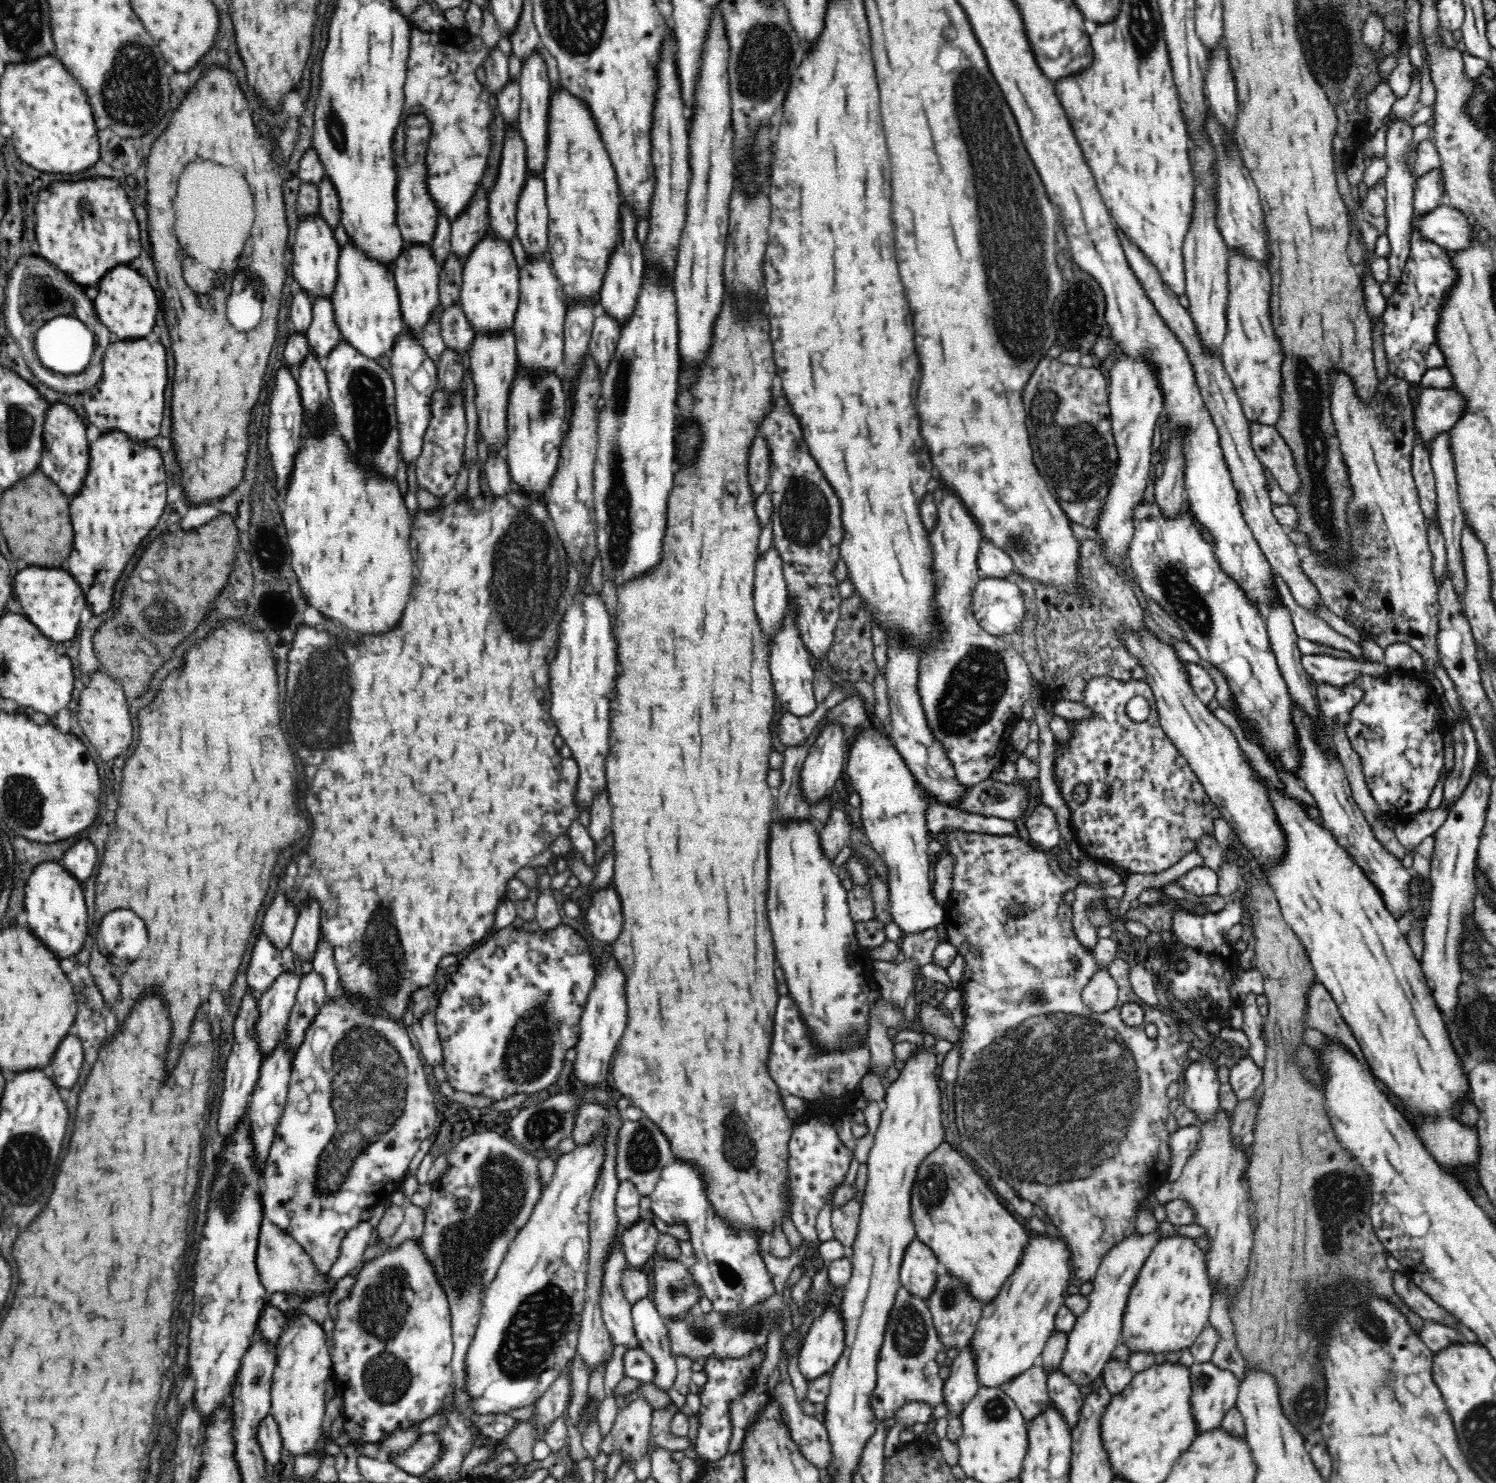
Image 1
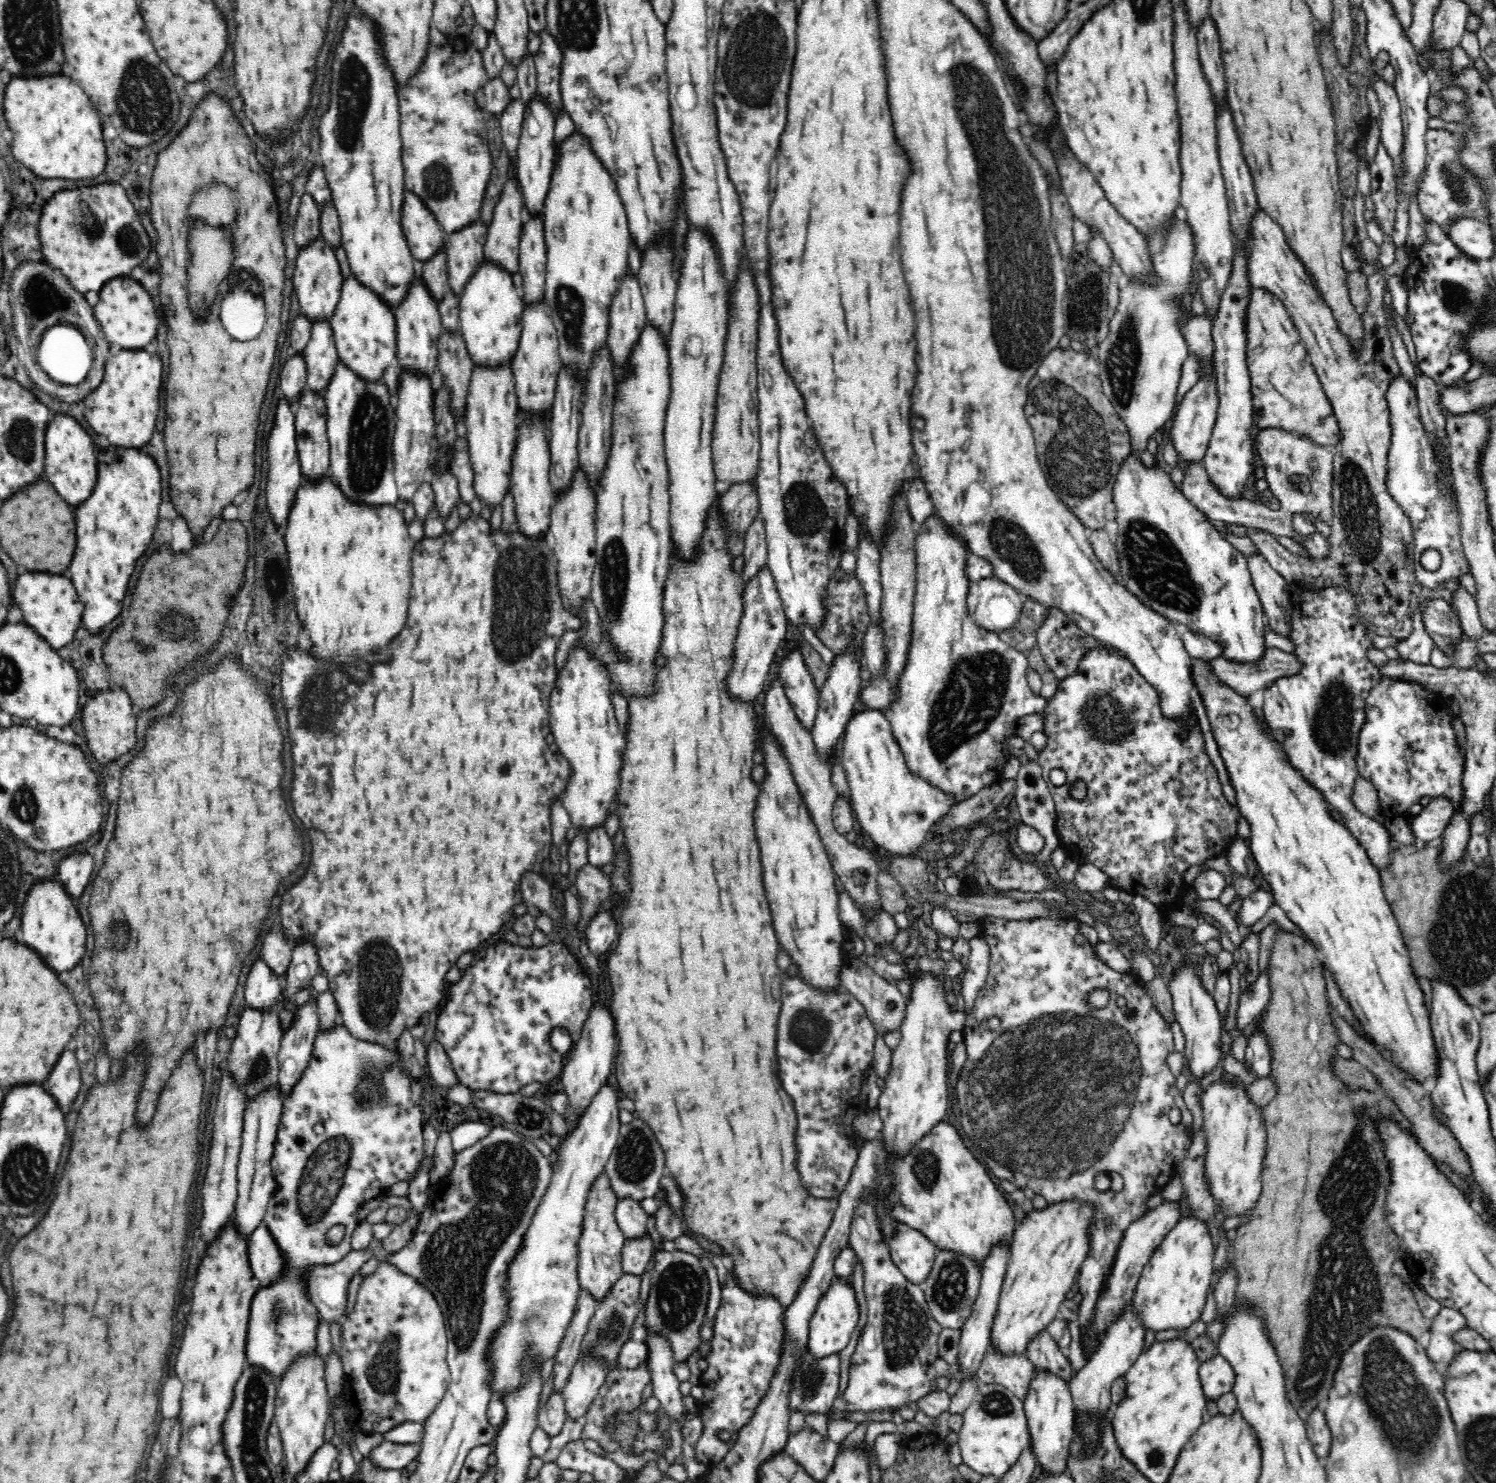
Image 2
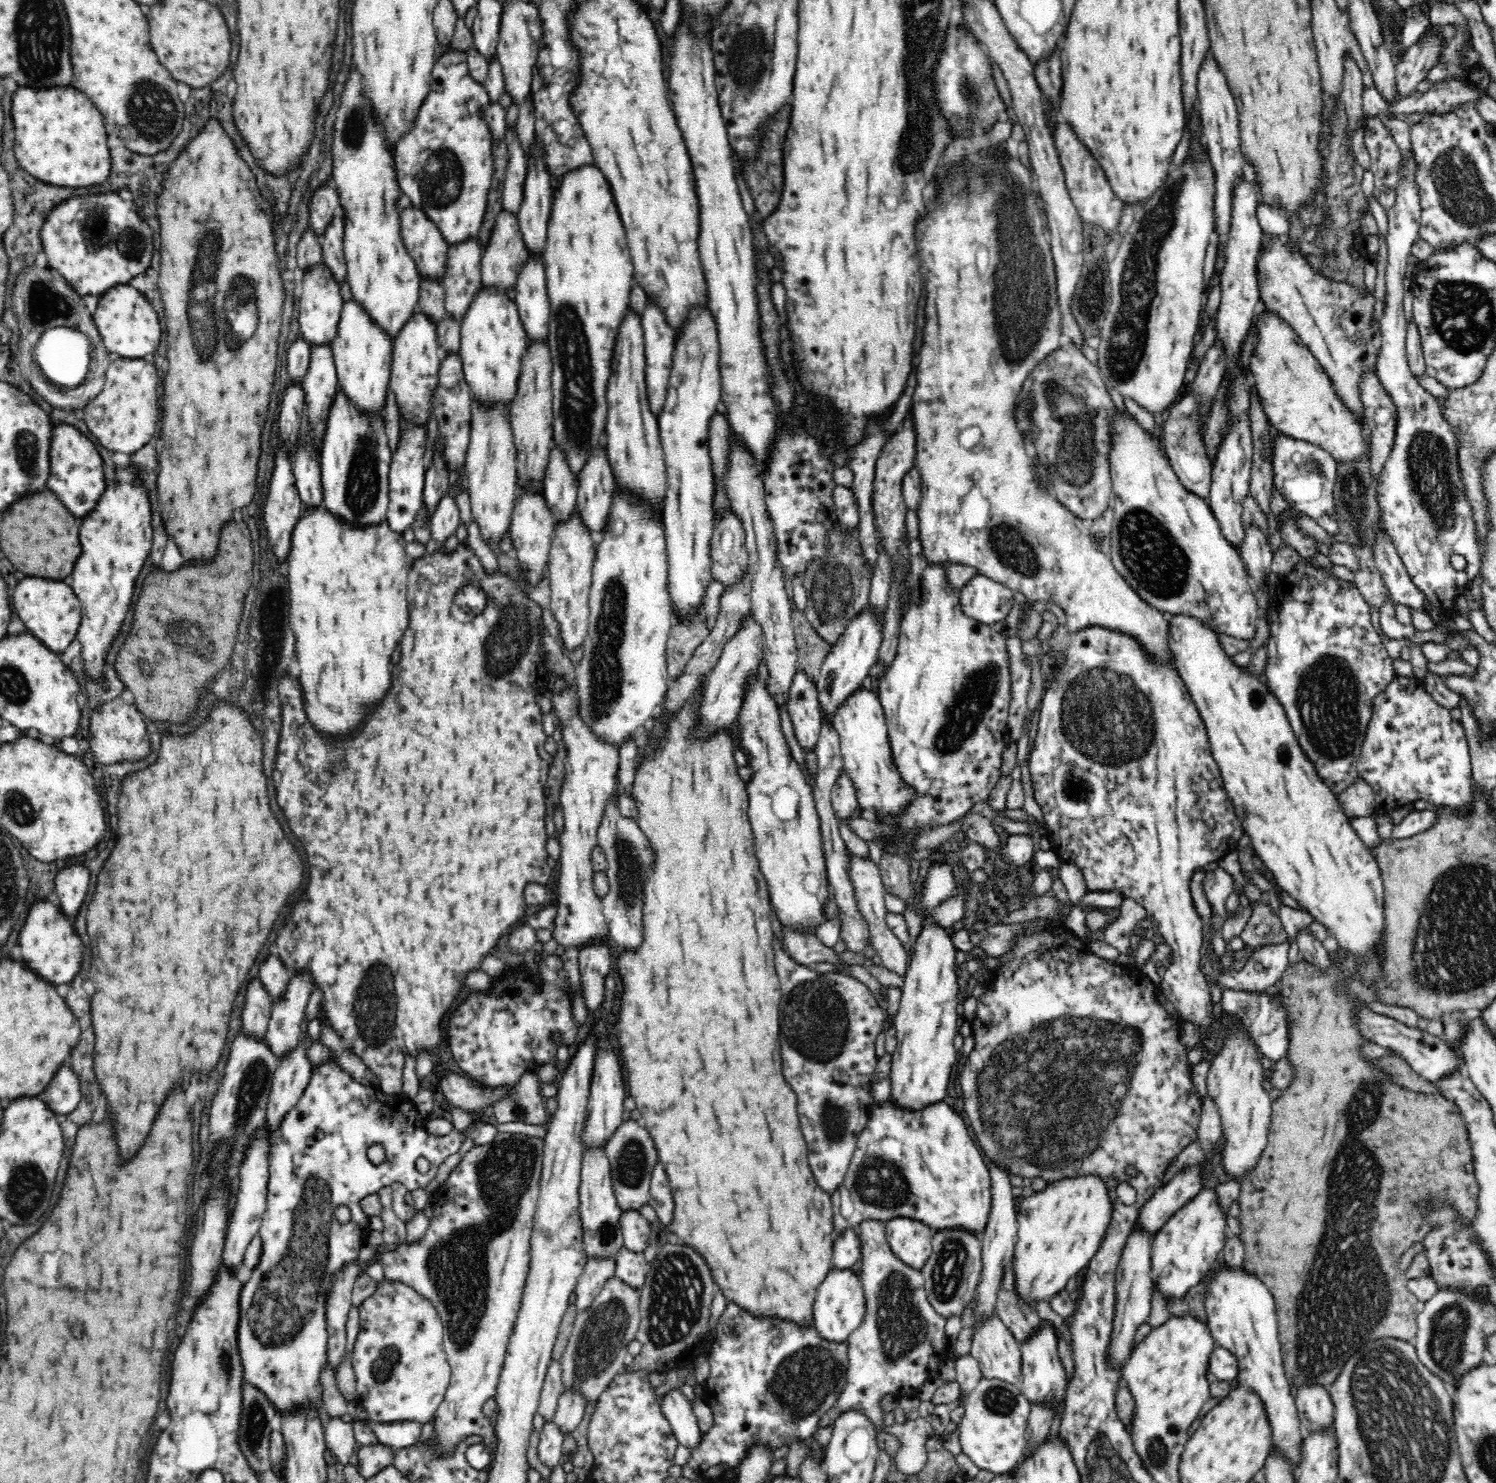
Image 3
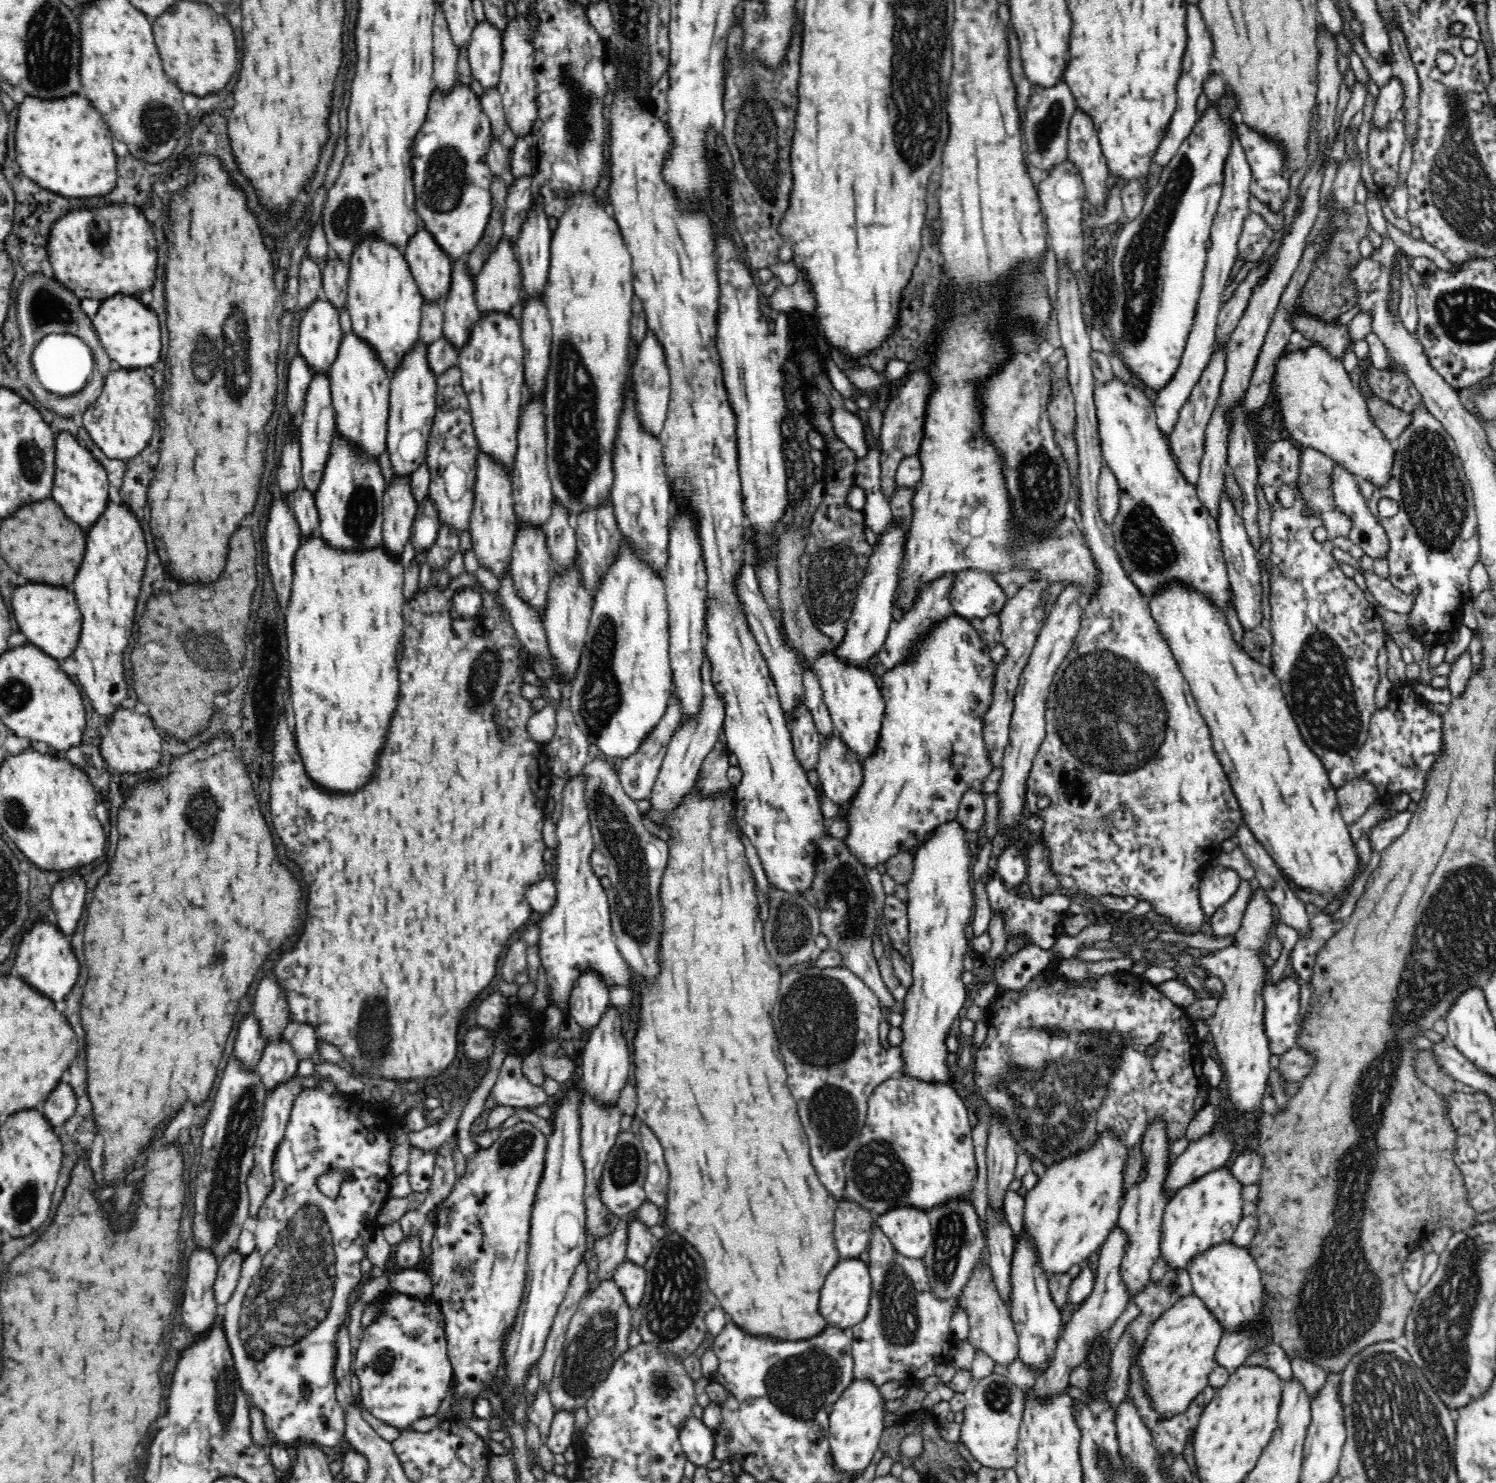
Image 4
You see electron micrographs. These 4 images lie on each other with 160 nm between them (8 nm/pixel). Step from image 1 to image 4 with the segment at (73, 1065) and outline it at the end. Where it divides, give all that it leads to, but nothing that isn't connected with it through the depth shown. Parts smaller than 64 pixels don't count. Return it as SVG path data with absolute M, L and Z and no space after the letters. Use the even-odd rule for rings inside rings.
M60 1082L58 1090L54 1090L54 1094L50 1094L50 1098L46 1098L46 1102L42 1102L42 1104L44 1106L40 1110L50 1120L49 1123L55 1127L62 1122L66 1122L66 1119L74 1114L76 1094L66 1082Z

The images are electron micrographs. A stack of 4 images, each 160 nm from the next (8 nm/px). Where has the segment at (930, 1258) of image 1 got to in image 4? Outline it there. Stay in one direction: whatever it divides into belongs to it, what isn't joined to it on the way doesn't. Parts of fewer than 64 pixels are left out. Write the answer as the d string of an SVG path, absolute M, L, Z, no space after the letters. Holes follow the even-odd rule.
M896 1207L877 1218L877 1225L902 1256L922 1259L933 1240L926 1211Z

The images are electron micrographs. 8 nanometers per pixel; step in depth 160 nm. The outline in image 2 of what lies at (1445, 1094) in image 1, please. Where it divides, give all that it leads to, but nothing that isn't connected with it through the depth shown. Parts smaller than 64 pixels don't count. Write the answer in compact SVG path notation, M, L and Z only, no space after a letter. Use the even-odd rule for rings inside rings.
M1194 659L1193 662L1193 679L1195 682L1194 690L1199 690L1201 694L1203 703L1205 704L1205 709L1207 710L1207 715L1212 726L1212 731L1214 732L1214 739L1218 744L1222 760L1226 765L1226 770L1228 770L1228 776L1230 777L1231 784L1234 786L1236 791L1237 804L1239 812L1242 816L1246 818L1248 824L1251 828L1251 835L1247 840L1248 847L1253 854L1258 868L1262 871L1263 878L1270 885L1270 892L1272 892L1272 899L1274 899L1274 904L1278 904L1280 908L1285 912L1285 916L1288 917L1293 924L1300 929L1304 935L1306 935L1308 942L1315 947L1315 950L1319 954L1322 960L1322 966L1324 970L1328 970L1334 979L1334 983L1340 993L1342 998L1350 1006L1350 1009L1354 1011L1354 1017L1358 1019L1358 1025L1362 1027L1362 1036L1368 1040L1368 1043L1372 1043L1378 1053L1384 1057L1384 1059L1390 1060L1393 1064L1396 1064L1405 1074L1407 1078L1416 1081L1422 1085L1429 1079L1435 1080L1438 1078L1438 1072L1440 1072L1440 1061L1438 1059L1436 1045L1434 1042L1434 1035L1432 1034L1431 1027L1431 1011L1428 1010L1425 1004L1425 995L1420 985L1418 983L1418 976L1414 973L1414 967L1412 967L1412 959L1410 959L1410 953L1406 949L1406 944L1404 943L1404 938L1400 927L1398 926L1397 920L1393 915L1393 910L1387 901L1385 890L1382 886L1381 874L1378 873L1376 867L1372 865L1372 861L1368 858L1368 853L1364 850L1364 847L1356 841L1354 835L1350 833L1348 829L1342 822L1338 820L1337 816L1332 812L1331 808L1326 804L1326 799L1322 797L1322 793L1318 789L1314 788L1288 761L1286 756L1286 751L1282 749L1282 745L1276 742L1272 738L1271 731L1268 729L1263 730L1260 728L1254 719L1254 714L1252 713L1252 708L1250 707L1251 697L1246 697L1237 693L1236 691L1222 685L1216 677L1210 675L1208 671L1208 661L1203 661L1202 659Z

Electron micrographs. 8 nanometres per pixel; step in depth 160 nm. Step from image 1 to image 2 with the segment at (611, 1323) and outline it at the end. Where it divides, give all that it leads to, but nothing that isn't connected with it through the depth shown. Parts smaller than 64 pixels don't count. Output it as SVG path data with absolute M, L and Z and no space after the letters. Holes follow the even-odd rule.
M602 1171L602 1174L594 1181L586 1201L585 1223L579 1238L579 1282L581 1288L594 1297L597 1306L603 1303L616 1281L625 1273L622 1268L621 1250L626 1236L618 1226L614 1216L618 1199L619 1197L610 1186L607 1172Z

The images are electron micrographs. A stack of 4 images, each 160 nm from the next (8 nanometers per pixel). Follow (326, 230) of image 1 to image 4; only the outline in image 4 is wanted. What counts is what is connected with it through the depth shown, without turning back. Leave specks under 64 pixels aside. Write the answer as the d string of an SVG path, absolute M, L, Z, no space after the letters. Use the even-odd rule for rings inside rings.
M323 295L319 296L308 306L306 312L302 314L299 324L298 350L311 368L311 372L316 376L323 373L328 376L330 366L337 358L338 348L342 342L342 326L340 325L340 308L336 308Z

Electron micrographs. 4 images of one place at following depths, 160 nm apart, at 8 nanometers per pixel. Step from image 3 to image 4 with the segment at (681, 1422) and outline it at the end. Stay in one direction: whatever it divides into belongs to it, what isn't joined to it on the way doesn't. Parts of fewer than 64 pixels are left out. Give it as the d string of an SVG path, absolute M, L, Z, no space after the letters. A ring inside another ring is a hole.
M690 1416L679 1433L679 1442L688 1460L697 1467L706 1466L710 1461L715 1460L712 1429L708 1429L702 1420Z

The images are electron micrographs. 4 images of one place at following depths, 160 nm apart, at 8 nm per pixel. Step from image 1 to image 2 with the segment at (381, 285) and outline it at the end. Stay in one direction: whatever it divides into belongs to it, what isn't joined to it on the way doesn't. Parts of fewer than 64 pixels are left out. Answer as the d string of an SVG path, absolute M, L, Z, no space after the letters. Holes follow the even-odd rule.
M351 272L344 278L340 298L329 318L340 360L360 378L381 380L384 370L397 365L397 324L393 308Z

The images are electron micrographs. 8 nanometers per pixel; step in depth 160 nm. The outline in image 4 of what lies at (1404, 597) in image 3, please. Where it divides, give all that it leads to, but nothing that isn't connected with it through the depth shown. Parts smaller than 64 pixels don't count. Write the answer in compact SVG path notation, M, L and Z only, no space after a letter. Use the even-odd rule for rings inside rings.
M1338 465L1332 473L1335 503L1352 522L1348 537L1373 560L1387 560L1389 541L1386 531L1370 511L1368 500L1359 492L1352 476L1353 474Z

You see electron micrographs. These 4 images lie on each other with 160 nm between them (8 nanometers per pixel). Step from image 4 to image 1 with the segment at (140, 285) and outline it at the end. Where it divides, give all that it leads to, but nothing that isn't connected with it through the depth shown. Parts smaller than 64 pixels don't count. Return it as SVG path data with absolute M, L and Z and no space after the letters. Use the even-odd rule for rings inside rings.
M94 178L80 182L54 182L38 194L36 238L40 256L54 262L74 282L98 286L102 276L140 254L140 229L133 203L125 188L114 178ZM60 244L60 252L50 252Z

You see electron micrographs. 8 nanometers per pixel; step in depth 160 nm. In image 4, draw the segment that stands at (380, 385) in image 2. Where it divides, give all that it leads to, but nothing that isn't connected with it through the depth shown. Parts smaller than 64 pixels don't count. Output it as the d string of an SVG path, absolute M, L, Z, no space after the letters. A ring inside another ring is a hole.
M339 433L332 436L330 456L315 493L320 513L318 533L334 549L355 549L364 552L383 544L383 496L387 483L378 460L360 460Z

